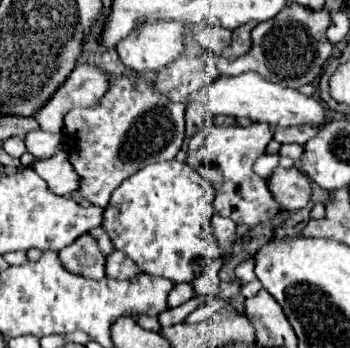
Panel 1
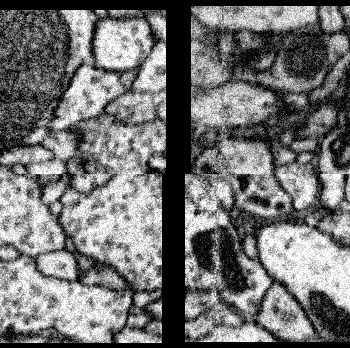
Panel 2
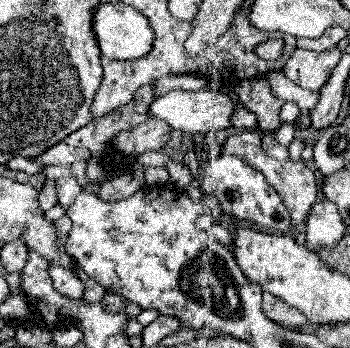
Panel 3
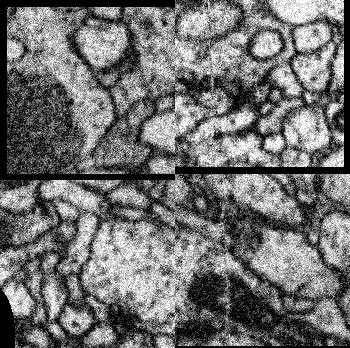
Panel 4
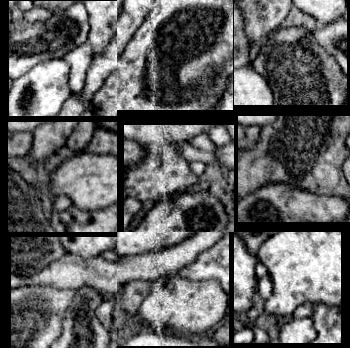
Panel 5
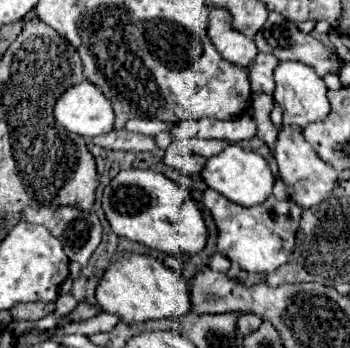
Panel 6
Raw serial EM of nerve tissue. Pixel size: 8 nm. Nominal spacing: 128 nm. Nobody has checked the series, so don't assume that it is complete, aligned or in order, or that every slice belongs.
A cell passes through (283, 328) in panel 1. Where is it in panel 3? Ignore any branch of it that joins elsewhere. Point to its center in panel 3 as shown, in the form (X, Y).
(277, 311)

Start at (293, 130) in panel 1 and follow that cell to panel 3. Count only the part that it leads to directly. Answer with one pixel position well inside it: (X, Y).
(324, 116)

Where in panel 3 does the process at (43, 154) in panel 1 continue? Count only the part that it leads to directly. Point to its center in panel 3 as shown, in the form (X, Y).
(69, 187)

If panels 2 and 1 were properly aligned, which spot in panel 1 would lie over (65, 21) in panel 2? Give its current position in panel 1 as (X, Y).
(75, 6)

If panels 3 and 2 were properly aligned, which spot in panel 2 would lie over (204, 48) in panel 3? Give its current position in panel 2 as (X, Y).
(210, 46)

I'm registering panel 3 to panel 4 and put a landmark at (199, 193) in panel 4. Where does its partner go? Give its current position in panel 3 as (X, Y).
(188, 186)

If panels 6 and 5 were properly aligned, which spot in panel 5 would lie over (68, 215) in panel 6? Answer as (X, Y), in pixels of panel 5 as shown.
(274, 209)

